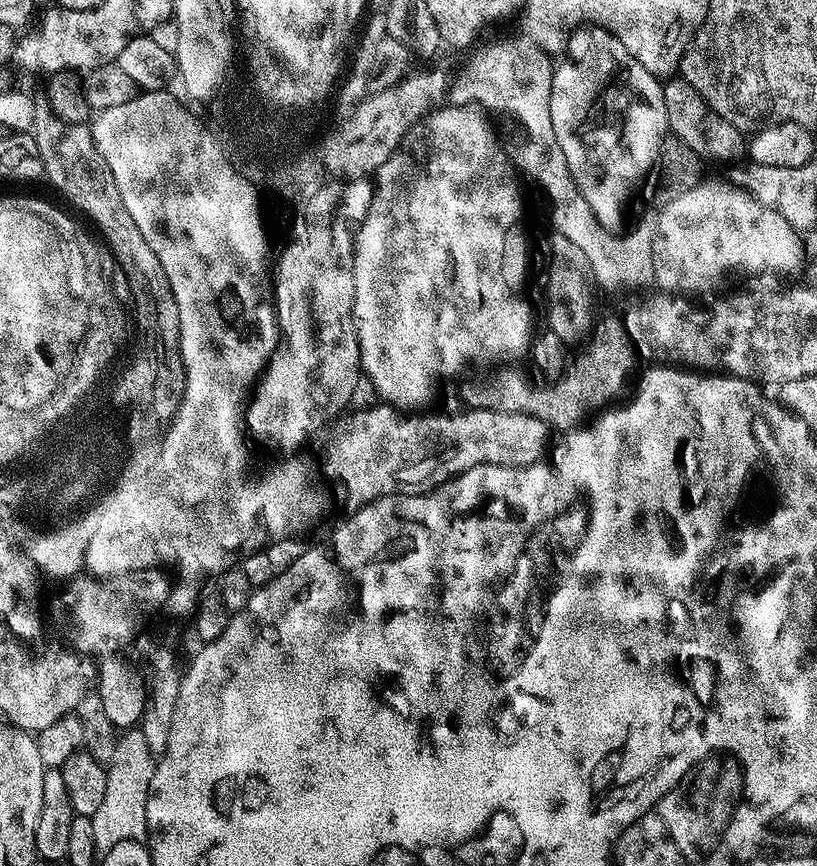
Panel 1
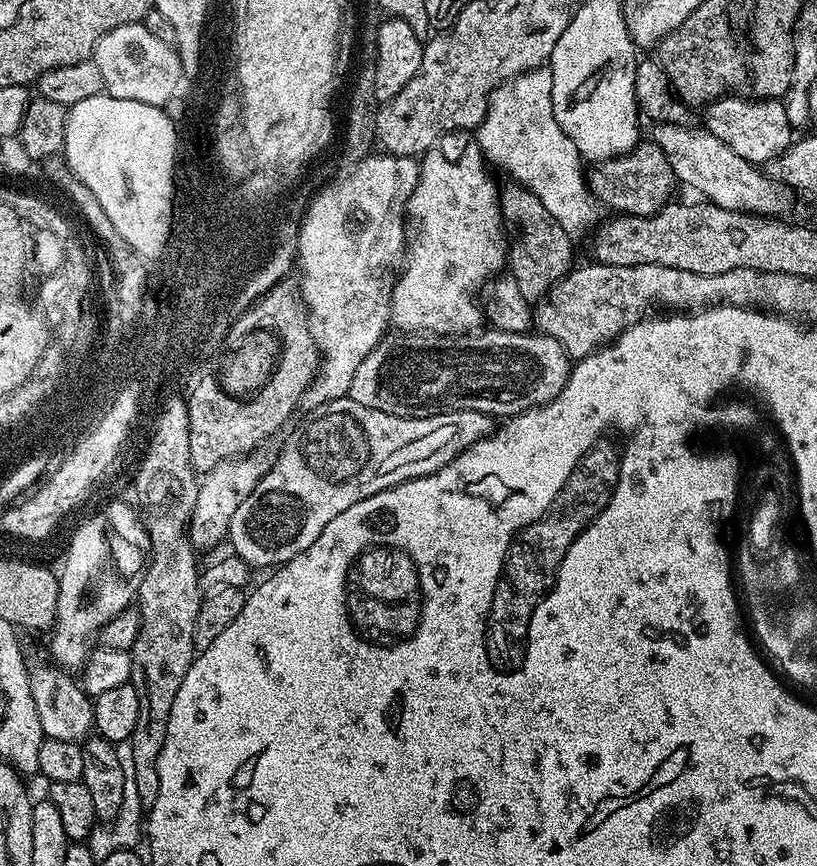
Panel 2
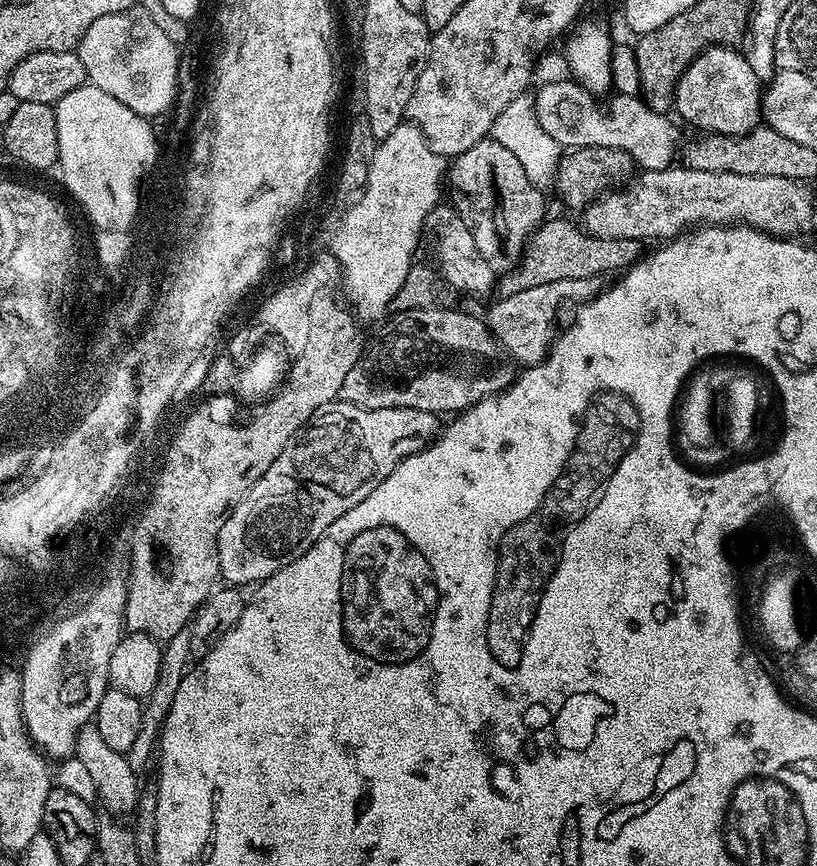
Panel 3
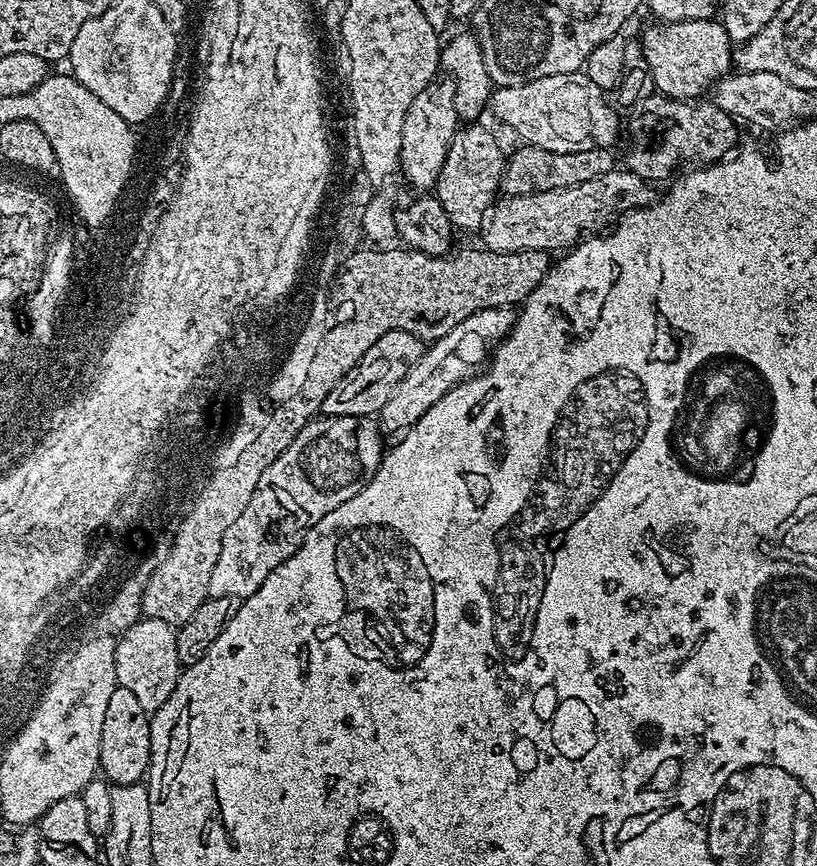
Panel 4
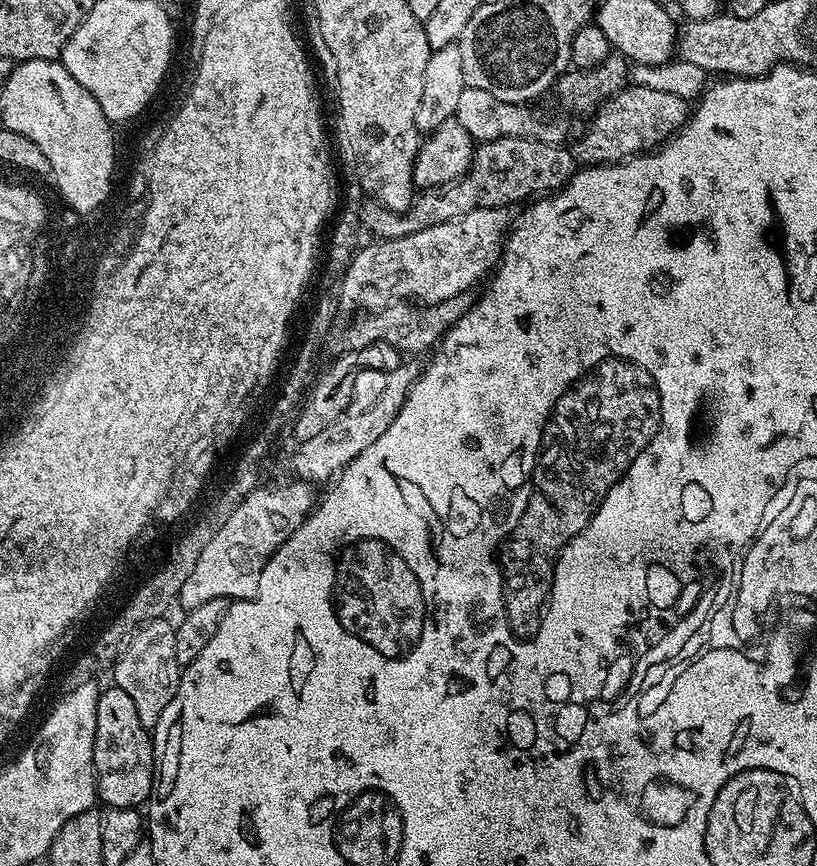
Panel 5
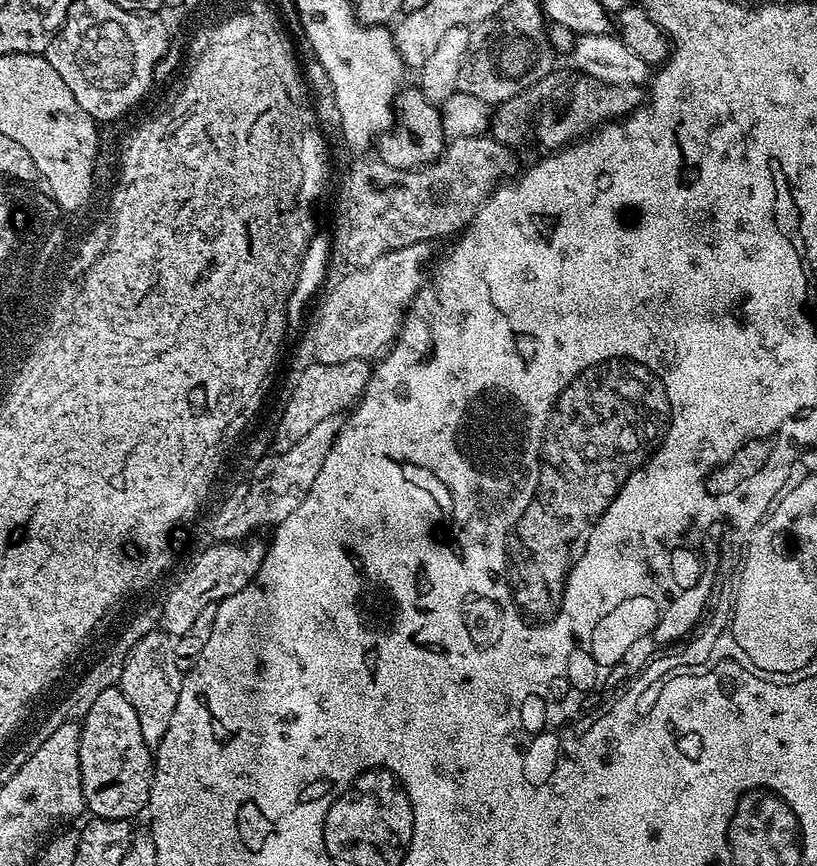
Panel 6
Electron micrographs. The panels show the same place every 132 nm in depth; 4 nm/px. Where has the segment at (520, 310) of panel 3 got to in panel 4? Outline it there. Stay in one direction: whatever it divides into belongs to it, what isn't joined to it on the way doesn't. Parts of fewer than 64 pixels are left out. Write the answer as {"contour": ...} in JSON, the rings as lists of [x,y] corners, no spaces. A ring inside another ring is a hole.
{"contour":[[[515,307],[487,308],[478,310],[478,314],[470,314],[470,318],[462,318],[454,330],[450,330],[442,338],[431,341],[425,347],[422,358],[406,374],[399,387],[392,392],[392,396],[382,406],[378,413],[378,423],[385,433],[403,433],[442,398],[442,394],[449,392],[462,381],[477,375],[489,363],[490,357],[497,344],[512,331],[516,325],[518,312]]]}

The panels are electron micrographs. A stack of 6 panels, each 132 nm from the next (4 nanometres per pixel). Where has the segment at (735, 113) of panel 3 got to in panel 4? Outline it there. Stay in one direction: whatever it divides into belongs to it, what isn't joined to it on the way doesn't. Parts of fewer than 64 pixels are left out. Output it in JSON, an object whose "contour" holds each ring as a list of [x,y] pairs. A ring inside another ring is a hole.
{"contour":[[[719,19],[710,20],[673,20],[671,22],[652,22],[642,35],[644,61],[648,64],[648,73],[652,76],[652,87],[661,96],[670,96],[675,100],[696,100],[703,97],[734,68],[734,41],[726,34]]]}

